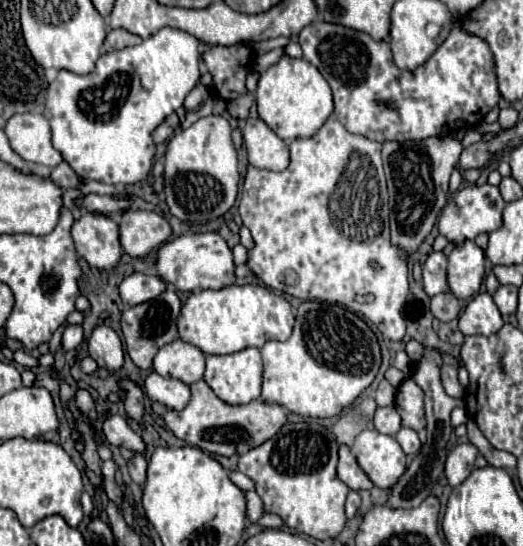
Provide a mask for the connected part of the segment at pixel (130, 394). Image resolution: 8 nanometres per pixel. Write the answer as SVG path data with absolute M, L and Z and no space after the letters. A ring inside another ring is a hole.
M122 381L122 389L126 391L124 405L126 405L128 417L134 419L142 427L144 425L144 393L142 393L142 389L132 381Z

